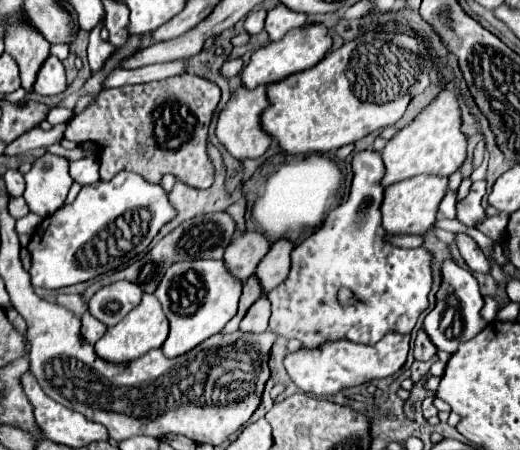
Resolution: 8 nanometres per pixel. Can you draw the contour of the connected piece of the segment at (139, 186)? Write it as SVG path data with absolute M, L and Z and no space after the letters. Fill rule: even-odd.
M119 172L111 182L97 182L95 186L85 186L77 194L75 202L59 208L53 216L45 218L39 228L33 232L33 238L27 246L31 254L31 284L35 288L65 288L79 282L87 282L95 276L115 272L125 268L137 254L147 250L159 228L175 216L171 210L169 198L161 186L151 186L145 178L139 178L135 172ZM79 252L91 252L91 264L81 266L77 260Z

